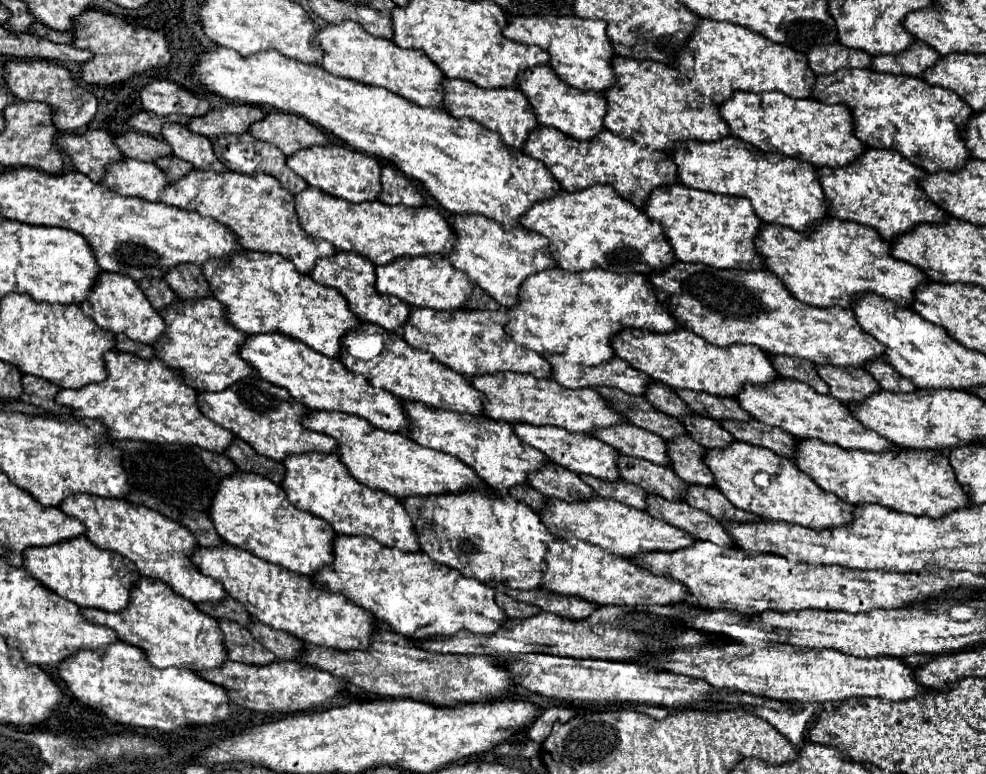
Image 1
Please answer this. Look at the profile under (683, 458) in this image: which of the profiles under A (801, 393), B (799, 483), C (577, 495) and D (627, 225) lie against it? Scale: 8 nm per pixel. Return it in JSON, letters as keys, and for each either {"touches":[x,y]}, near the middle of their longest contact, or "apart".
{"A":"apart","B":{"touches":[708,467]},"C":"apart","D":"apart"}

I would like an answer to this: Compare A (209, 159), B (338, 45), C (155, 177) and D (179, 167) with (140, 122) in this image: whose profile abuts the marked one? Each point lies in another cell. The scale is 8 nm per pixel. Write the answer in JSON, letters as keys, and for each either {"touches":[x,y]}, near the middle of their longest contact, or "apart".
{"A":{"touches":[161,128]},"B":"apart","C":"apart","D":"apart"}

